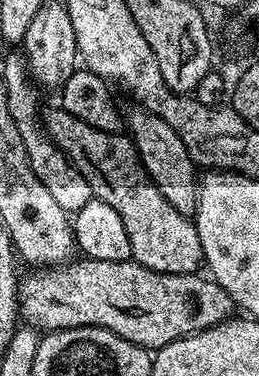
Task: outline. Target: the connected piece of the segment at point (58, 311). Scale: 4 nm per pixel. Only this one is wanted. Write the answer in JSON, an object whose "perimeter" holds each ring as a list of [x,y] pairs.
{"perimeter":[[[77,258],[68,266],[53,266],[38,272],[41,272],[38,276],[29,276],[26,280],[24,277],[20,281],[19,316],[26,325],[45,334],[64,328],[102,328],[127,342],[138,344],[140,348],[156,350],[193,332],[207,330],[228,320],[235,312],[233,299],[227,290],[223,290],[223,286],[219,286],[208,275],[197,272],[163,274],[132,258],[123,262]]]}

